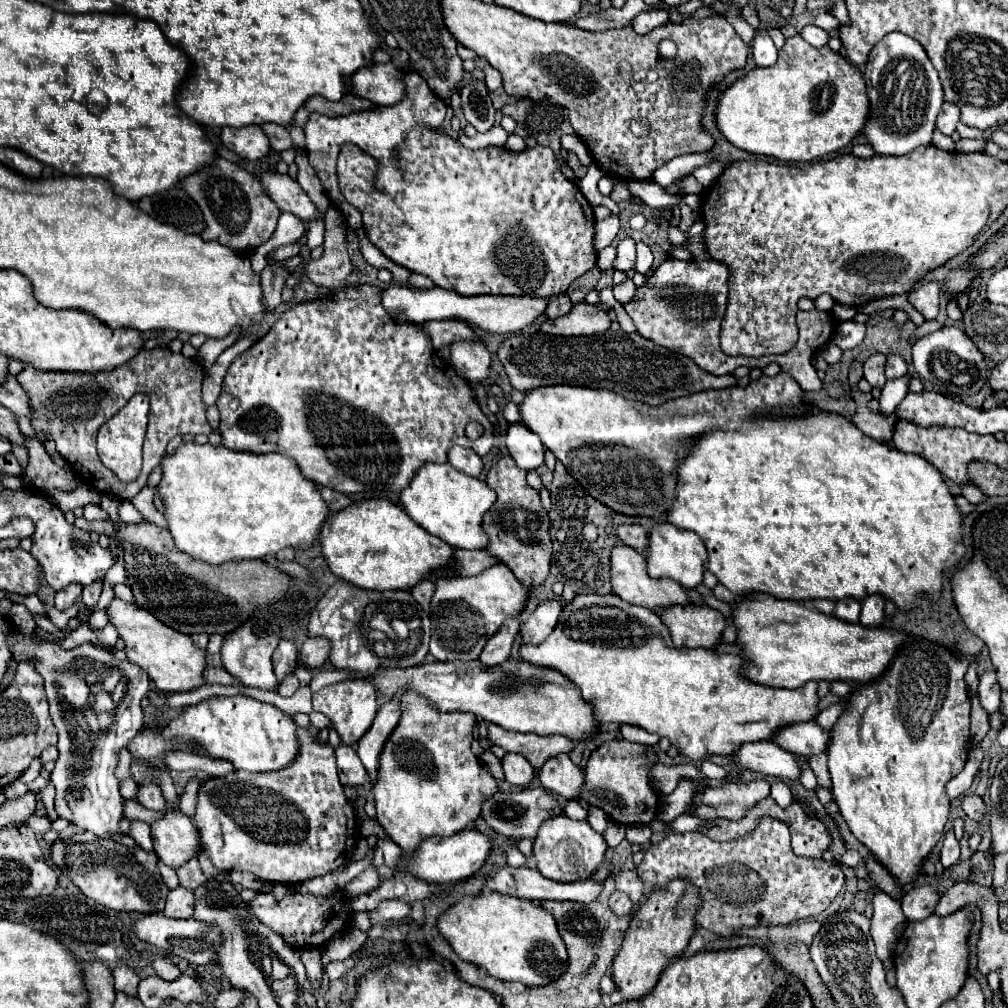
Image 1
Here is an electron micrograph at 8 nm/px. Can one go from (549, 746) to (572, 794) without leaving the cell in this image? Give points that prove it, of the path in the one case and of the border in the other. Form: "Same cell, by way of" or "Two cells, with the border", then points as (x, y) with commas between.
Two cells, with the border (538, 771), (549, 759), (559, 756), (560, 754), (569, 755)

